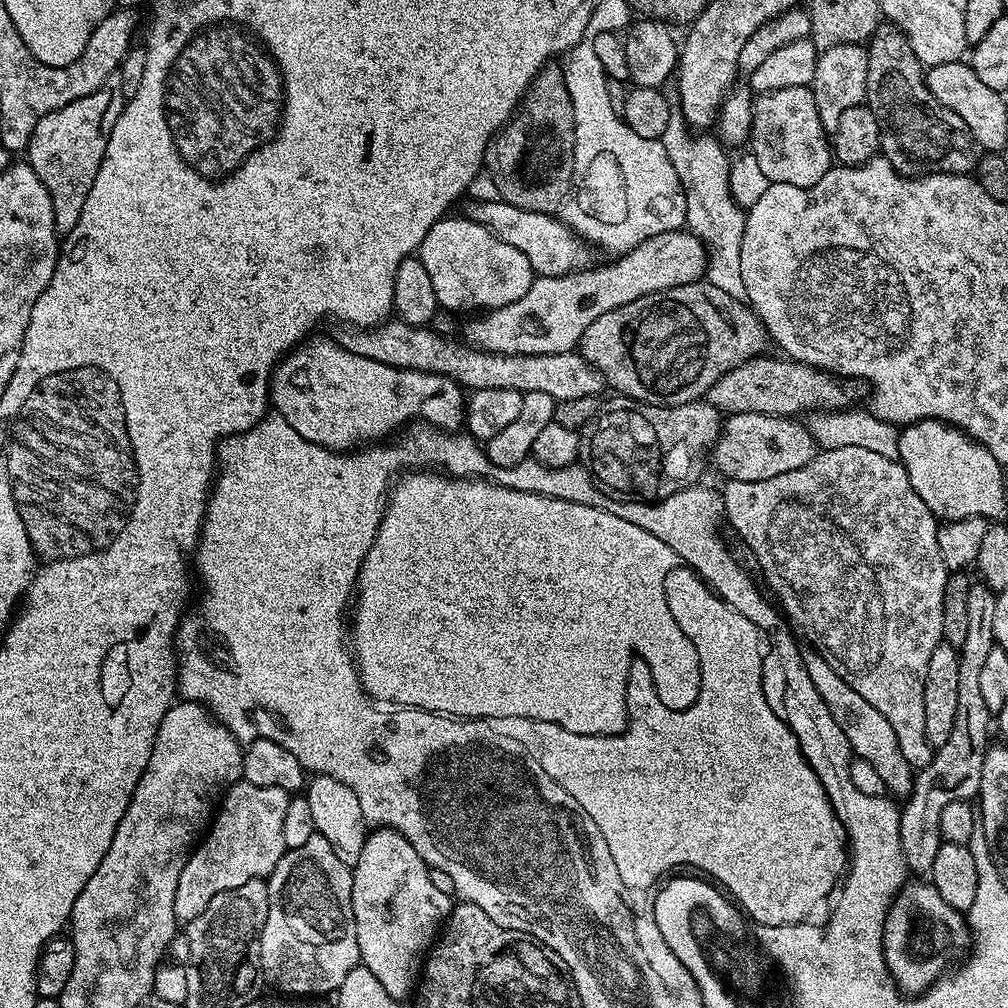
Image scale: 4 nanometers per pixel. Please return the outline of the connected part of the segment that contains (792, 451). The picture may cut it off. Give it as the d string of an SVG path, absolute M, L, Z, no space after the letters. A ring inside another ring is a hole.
M757 412L731 414L723 421L720 437L710 449L710 464L724 475L725 481L762 482L766 478L778 478L778 474L790 474L790 470L798 470L806 466L816 456L818 445L816 439L803 423L786 416L767 416Z

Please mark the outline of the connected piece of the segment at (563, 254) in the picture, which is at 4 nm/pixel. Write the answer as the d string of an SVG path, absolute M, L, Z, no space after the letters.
M469 199L467 203L463 215L486 226L490 234L494 234L494 238L502 238L502 242L514 246L514 250L522 250L536 276L565 276L569 272L578 272L589 267L587 252L589 249L585 241L555 215L534 210L518 210L518 206L510 206L510 202L501 199L496 201Z

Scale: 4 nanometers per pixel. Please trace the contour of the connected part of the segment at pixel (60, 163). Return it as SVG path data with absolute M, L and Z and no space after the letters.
M113 78L94 90L94 94L86 94L86 98L62 106L62 110L46 114L46 118L34 126L28 139L26 162L50 194L57 233L67 234L78 223L86 194L90 194L90 186L94 186L94 178L98 178L98 166L102 166L106 142L110 142L110 130L114 130L114 122L118 122L125 103L120 81Z

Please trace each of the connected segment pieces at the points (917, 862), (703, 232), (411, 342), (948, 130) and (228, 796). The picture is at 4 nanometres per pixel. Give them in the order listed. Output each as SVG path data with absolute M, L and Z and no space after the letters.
M973 583L966 598L967 633L958 650L958 706L954 713L954 730L950 738L935 749L932 760L925 768L915 773L912 793L903 801L899 809L900 845L905 865L916 872L931 873L934 858L942 843L940 838L940 818L942 809L950 802L972 802L979 797L982 782L982 762L990 747L988 727L993 727L994 713L986 710L980 688L980 671L990 650L996 647L994 638L994 606L996 593L983 583Z
M673 114L670 118L666 130L659 140L663 142L663 149L666 150L671 166L674 167L675 174L678 175L680 189L686 198L685 225L692 235L698 237L704 243L707 252L707 263L705 265L705 279L712 282L717 279L718 274L728 267L728 265L741 265L742 236L745 234L745 218L747 213L739 204L735 203L732 191L729 190L729 170L731 161L727 157L725 147L720 142L708 134L702 139L694 138L686 124L684 117Z
M392 318L367 330L340 330L344 332L335 333L334 339L337 344L354 354L362 354L371 360L389 364L392 368L433 372L455 380L464 390L509 388L523 393L550 394L550 398L558 402L570 398L600 396L605 391L606 385L600 373L581 358L579 351L533 356L498 356L471 346L456 348L446 337L439 336L438 333L431 332L432 330L428 326L407 324L402 319Z
M881 22L876 26L876 33L866 44L868 50L868 69L866 70L867 107L871 108L880 127L880 152L894 166L896 172L904 176L928 176L932 172L958 172L968 174L974 168L974 141L968 128L946 106L942 106L930 94L926 69L920 59L910 50L910 42L894 25Z
M243 778L224 793L211 817L206 835L202 842L197 843L192 849L191 855L178 874L178 886L174 895L174 914L177 921L187 922L198 918L198 914L206 910L210 898L214 898L220 892L234 890L234 886L242 886L251 880L264 880L271 876L286 851L282 838L282 825L286 818L289 799L290 794L278 790L276 786L254 786Z

